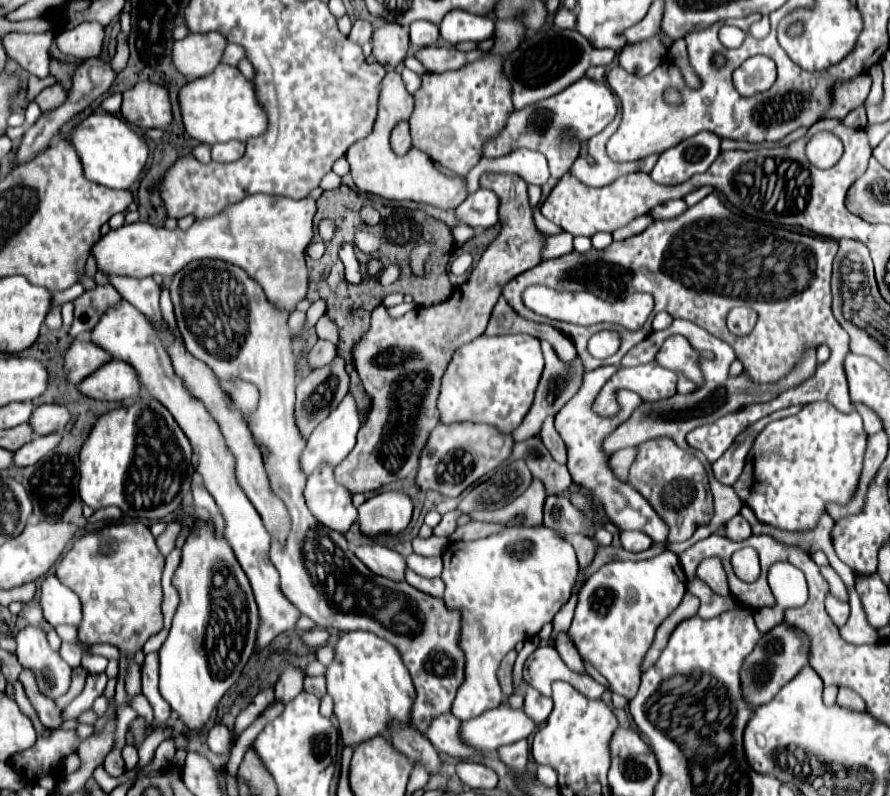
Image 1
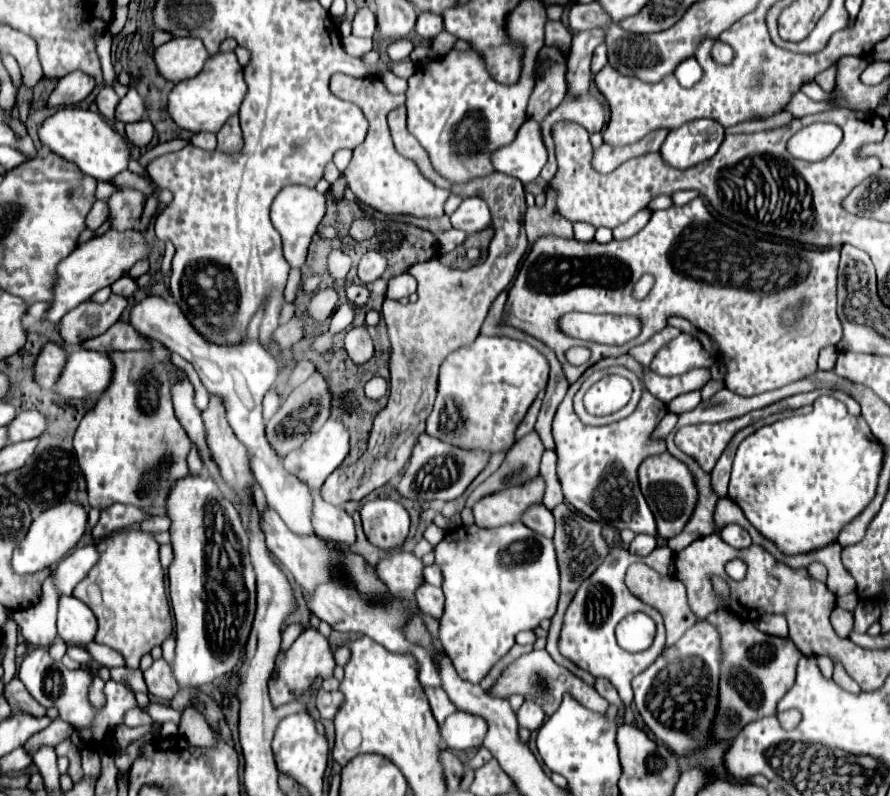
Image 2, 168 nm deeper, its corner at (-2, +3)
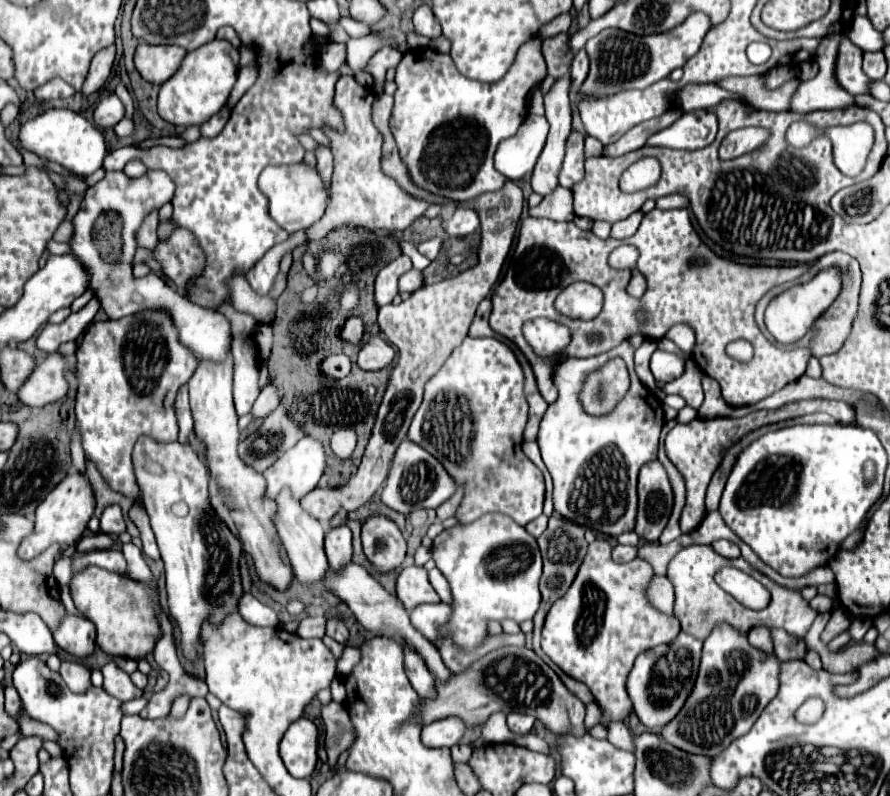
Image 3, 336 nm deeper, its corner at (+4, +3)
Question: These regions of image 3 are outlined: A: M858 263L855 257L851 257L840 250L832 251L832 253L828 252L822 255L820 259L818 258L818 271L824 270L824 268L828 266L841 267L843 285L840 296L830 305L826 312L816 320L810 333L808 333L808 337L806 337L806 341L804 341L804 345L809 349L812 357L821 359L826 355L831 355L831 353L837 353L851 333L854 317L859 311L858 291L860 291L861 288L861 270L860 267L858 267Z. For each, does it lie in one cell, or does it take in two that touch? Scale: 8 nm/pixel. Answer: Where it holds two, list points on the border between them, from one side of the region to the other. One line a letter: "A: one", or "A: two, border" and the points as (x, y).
A: one

